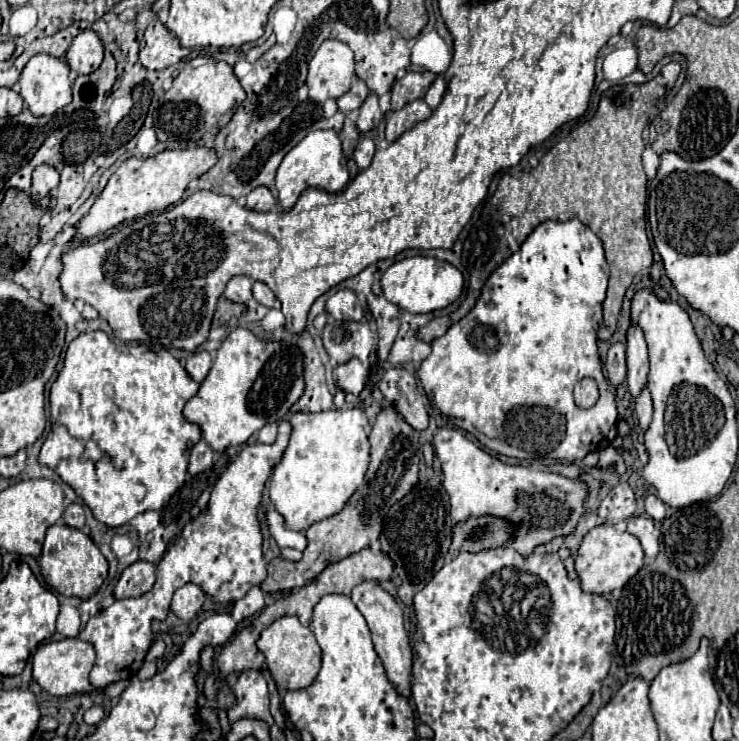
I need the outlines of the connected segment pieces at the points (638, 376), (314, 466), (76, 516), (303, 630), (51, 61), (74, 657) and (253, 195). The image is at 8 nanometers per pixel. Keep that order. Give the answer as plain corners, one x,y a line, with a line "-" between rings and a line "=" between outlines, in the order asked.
631,321
627,331
627,389
633,397
637,397
639,391
645,387
647,373
649,373
647,343
641,327
=
355,407
313,415
295,413
291,417
291,427
291,439
273,471
269,493
275,509
285,517
287,527
301,531
341,511
347,499
363,483
371,453
367,437
369,421
367,413
=
71,503
67,509
65,509
65,515
63,515
63,521
71,527
77,527
77,529
83,529
85,527
85,511
79,503
=
285,615
271,623
259,637
257,649
265,655
267,669
281,689
303,689
307,687
321,667
321,649
309,627
303,627
295,615
=
39,53
25,65
19,83
21,97
33,115
51,115
71,103
71,79
65,59
=
61,639
61,641
49,641
41,643
33,655
33,679
41,685
41,689
53,697
65,697
71,693
83,693
91,691
89,683
89,671
95,663
95,651
91,643
75,639
=
257,187
247,195
247,207
253,211
271,211
277,207
277,201
267,187

